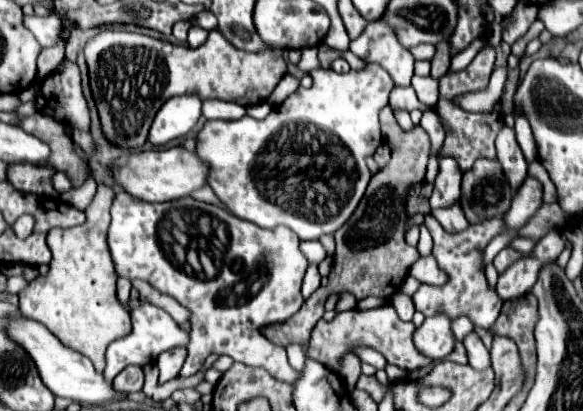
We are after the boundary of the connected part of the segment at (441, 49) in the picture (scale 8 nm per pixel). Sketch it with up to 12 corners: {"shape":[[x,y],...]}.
{"shape":[[438,43],[430,77],[440,79],[450,69],[450,43]]}

